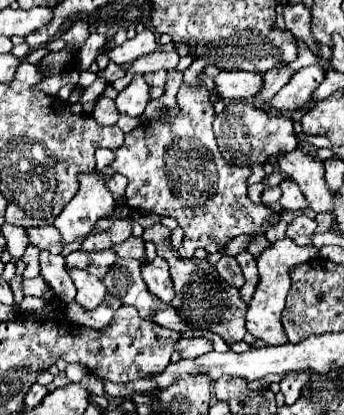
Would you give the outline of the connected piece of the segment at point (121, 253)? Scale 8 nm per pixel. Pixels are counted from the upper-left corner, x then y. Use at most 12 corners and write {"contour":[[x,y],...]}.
{"contour":[[128,237],[112,247],[122,259],[146,263],[144,239]]}

